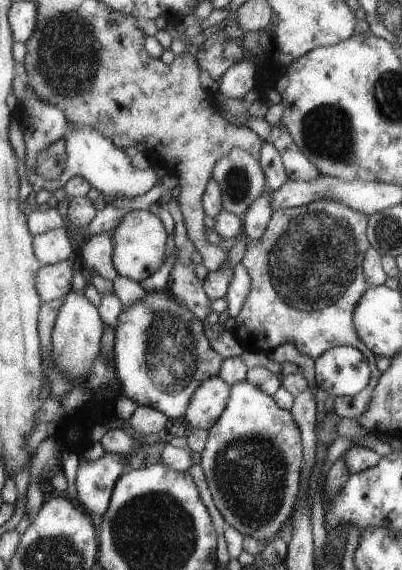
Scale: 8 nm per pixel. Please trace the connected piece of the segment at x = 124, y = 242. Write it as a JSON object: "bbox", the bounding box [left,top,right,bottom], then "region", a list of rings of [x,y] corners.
{"bbox":[112,210,166,282],"region":[[[128,210],[112,229],[112,240],[113,266],[118,276],[139,282],[153,274],[164,261],[166,233],[160,219],[148,210]]]}

